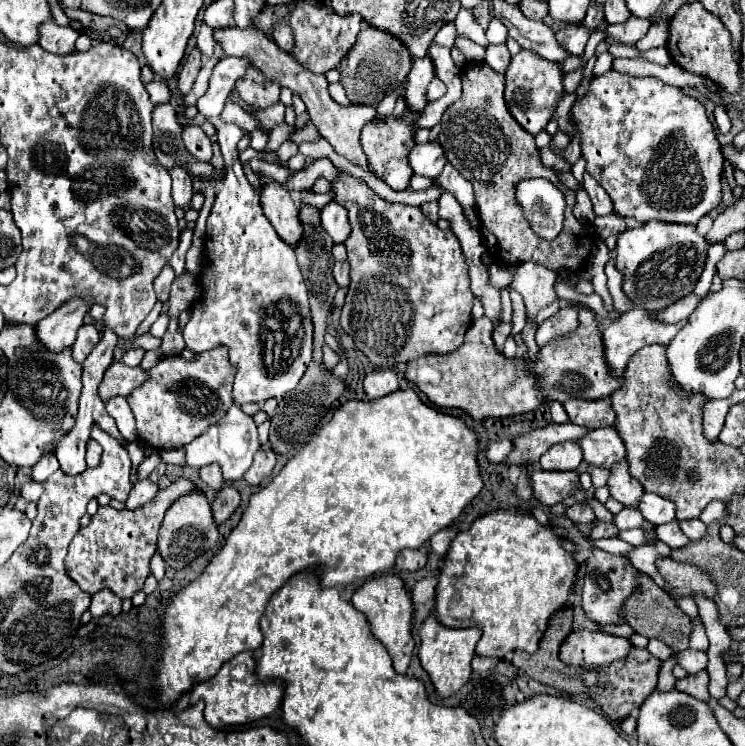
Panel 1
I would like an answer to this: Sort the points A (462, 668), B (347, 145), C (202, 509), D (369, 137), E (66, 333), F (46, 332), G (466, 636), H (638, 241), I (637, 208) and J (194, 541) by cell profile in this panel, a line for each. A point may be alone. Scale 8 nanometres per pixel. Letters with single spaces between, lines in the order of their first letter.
A G
B
C J
D
E F
H
I

